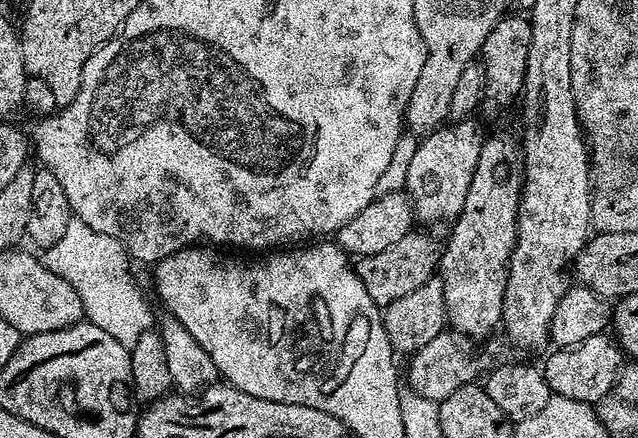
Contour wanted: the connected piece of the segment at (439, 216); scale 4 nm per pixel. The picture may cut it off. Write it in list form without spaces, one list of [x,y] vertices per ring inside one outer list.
[[[455,120],[450,124],[444,124],[434,130],[431,131],[430,134],[426,135],[422,139],[423,142],[414,147],[412,152],[412,160],[409,163],[409,170],[407,176],[407,183],[405,187],[405,193],[408,198],[411,200],[411,206],[415,209],[415,222],[419,224],[427,224],[423,222],[447,222],[450,223],[452,220],[459,217],[459,213],[461,212],[461,208],[465,204],[465,196],[469,192],[469,184],[473,181],[473,168],[477,168],[477,160],[481,156],[481,148],[483,147],[483,139],[485,137],[484,131],[479,131],[479,126],[475,123],[475,120]]]

